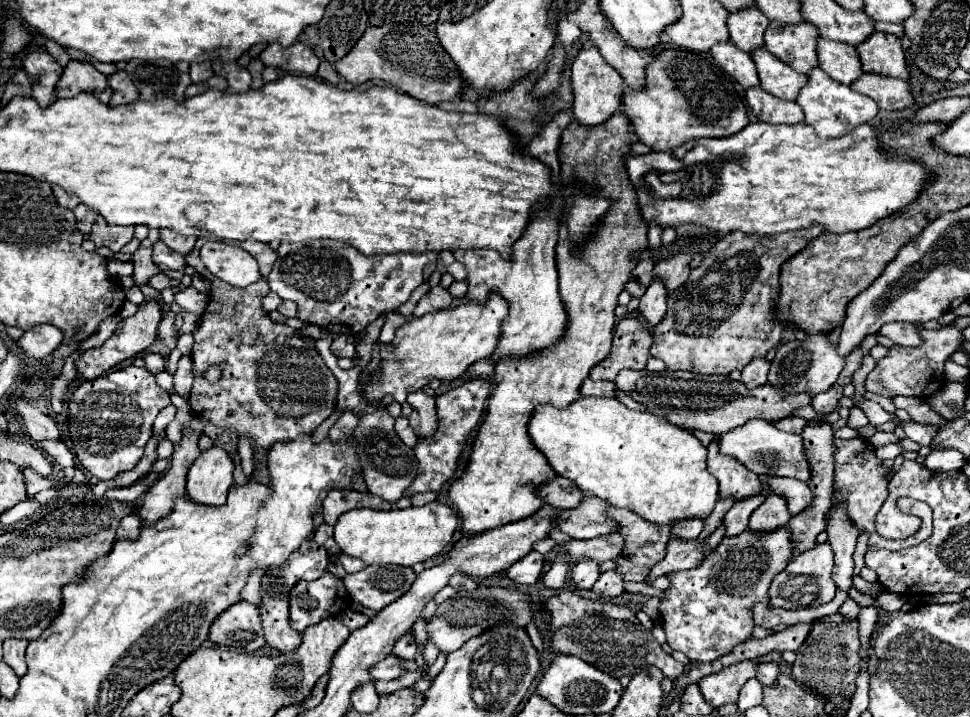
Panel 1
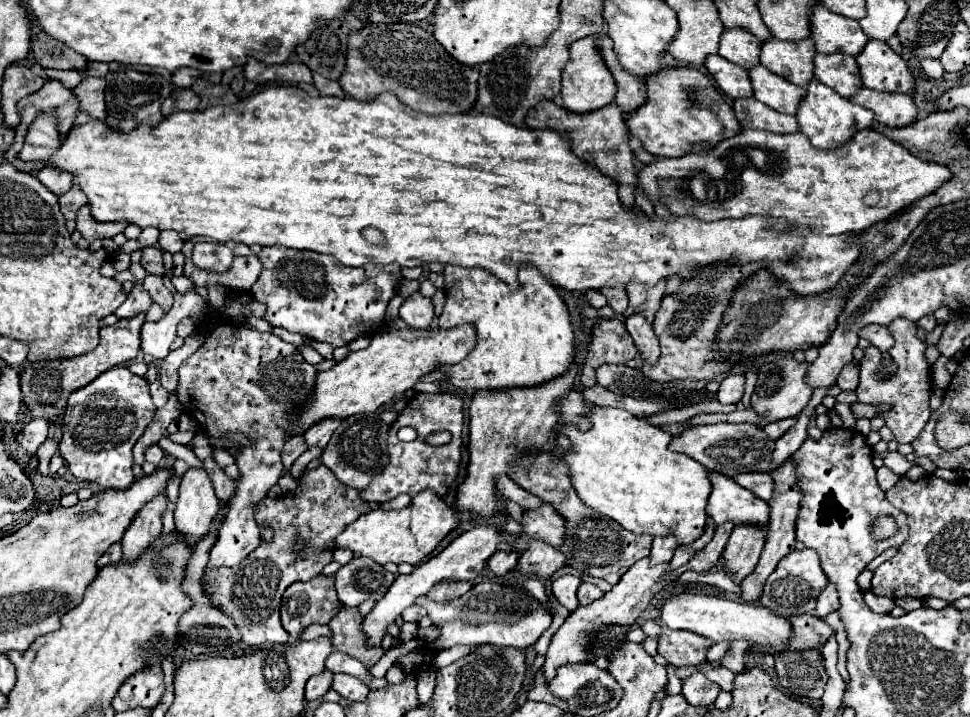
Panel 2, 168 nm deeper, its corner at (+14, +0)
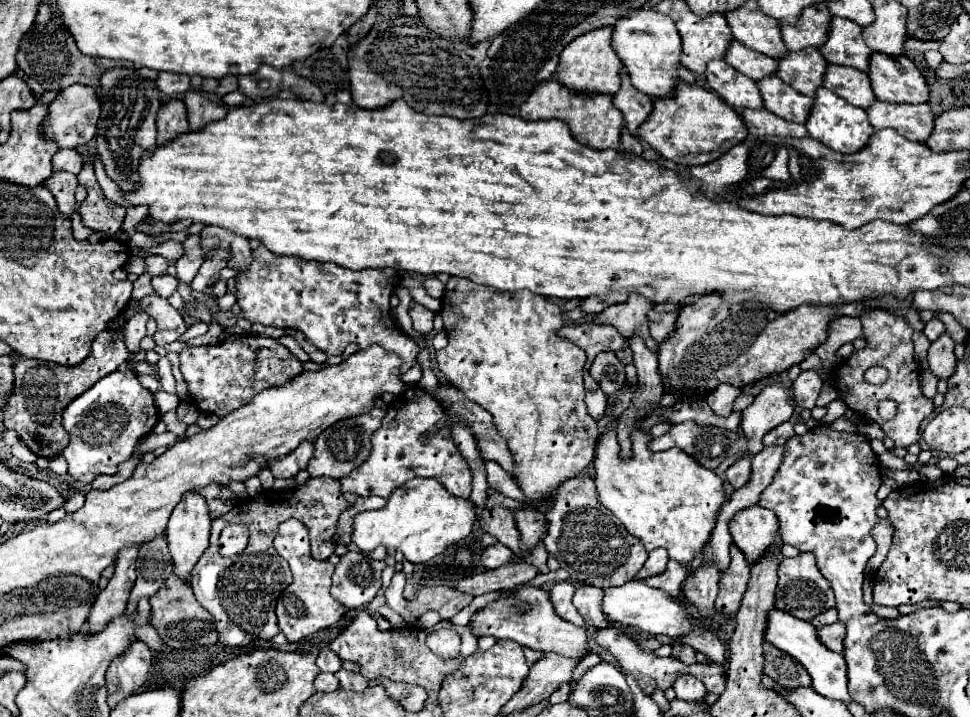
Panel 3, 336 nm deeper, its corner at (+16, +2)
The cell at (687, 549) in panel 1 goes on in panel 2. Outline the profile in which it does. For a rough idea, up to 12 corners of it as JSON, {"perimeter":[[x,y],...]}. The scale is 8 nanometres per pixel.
{"perimeter":[[642,558],[602,598],[578,606],[550,642],[544,676],[590,662],[596,630],[632,626],[686,566]]}

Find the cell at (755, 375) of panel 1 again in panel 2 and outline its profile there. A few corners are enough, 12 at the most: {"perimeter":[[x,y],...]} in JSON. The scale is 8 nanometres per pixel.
{"perimeter":[[728,374],[720,382],[718,400],[736,404],[744,394],[746,378]]}

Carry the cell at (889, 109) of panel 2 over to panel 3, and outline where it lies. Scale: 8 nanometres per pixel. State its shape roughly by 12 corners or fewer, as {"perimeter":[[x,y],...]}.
{"perimeter":[[878,100],[866,112],[874,130],[892,128],[926,142],[934,130],[928,104]]}

